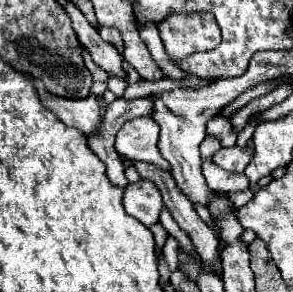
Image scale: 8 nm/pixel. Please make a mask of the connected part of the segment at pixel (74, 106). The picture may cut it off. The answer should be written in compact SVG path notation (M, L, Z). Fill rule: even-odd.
M34 79L32 83L34 83L36 91L38 91L40 103L46 109L50 109L64 125L74 127L84 135L98 129L98 125L102 121L102 115L100 115L98 99L94 95L90 95L86 99L64 99L64 97L48 93L46 87L42 85L42 81Z

